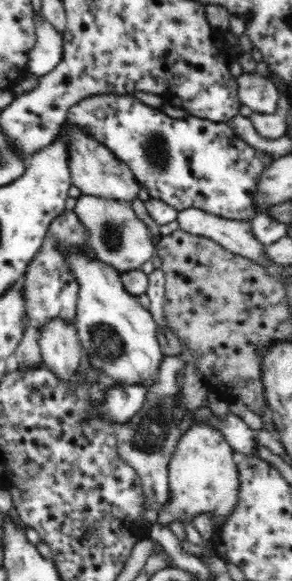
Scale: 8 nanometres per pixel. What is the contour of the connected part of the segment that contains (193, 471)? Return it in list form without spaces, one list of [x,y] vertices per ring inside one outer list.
[[[191,421],[189,424],[185,424],[185,431],[184,434],[180,437],[178,444],[175,448],[175,451],[172,453],[170,457],[170,462],[168,462],[168,501],[166,504],[162,506],[162,509],[159,510],[158,516],[156,520],[159,524],[163,526],[170,526],[170,524],[177,519],[178,521],[191,521],[194,516],[200,513],[209,513],[215,522],[218,522],[217,530],[224,526],[224,522],[226,522],[225,518],[235,509],[236,503],[238,502],[238,489],[239,489],[239,472],[236,460],[239,457],[236,453],[232,450],[232,447],[228,444],[228,441],[224,439],[224,435],[218,431],[218,429],[212,427],[212,425],[208,425],[208,423],[194,423]]]

